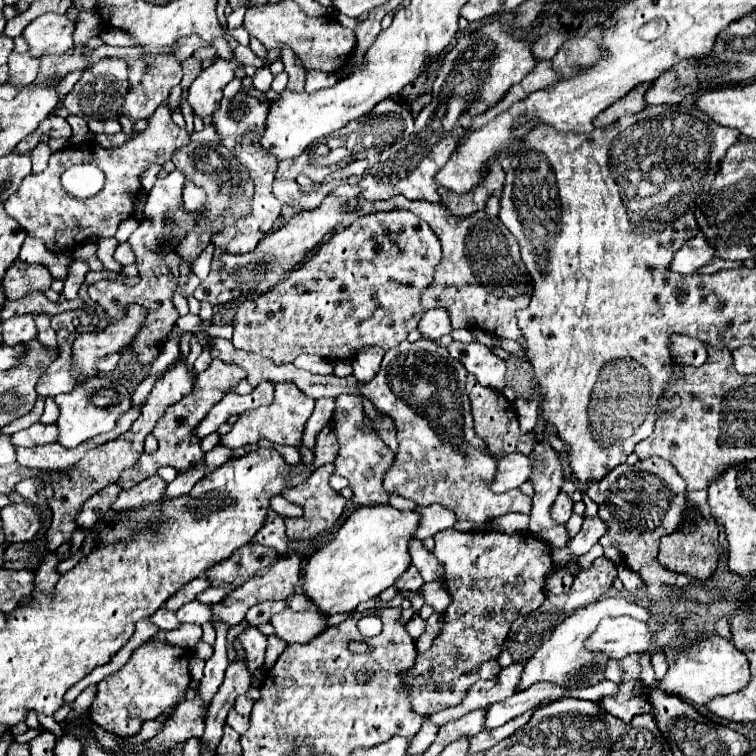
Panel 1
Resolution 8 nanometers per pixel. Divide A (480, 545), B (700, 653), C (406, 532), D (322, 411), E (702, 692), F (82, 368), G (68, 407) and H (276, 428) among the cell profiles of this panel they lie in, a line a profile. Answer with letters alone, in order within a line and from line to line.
A
B E
C
D
F
G
H

